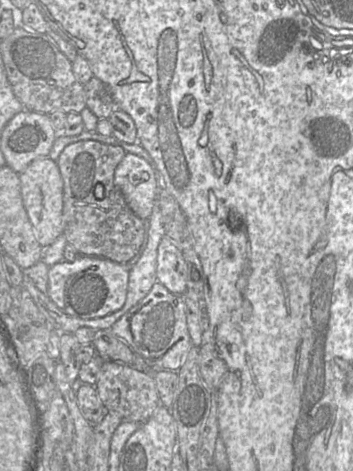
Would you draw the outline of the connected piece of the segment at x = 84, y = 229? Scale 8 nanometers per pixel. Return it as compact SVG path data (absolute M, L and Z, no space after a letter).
M96 140L67 145L56 160L63 187L63 235L81 255L126 263L147 245L146 222L128 206L115 184L114 173L126 151Z

